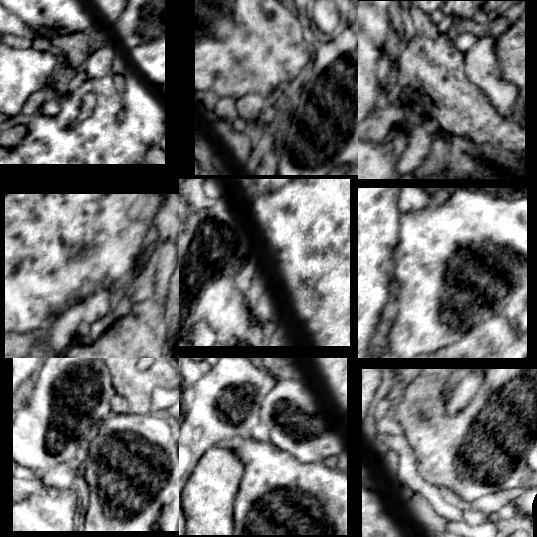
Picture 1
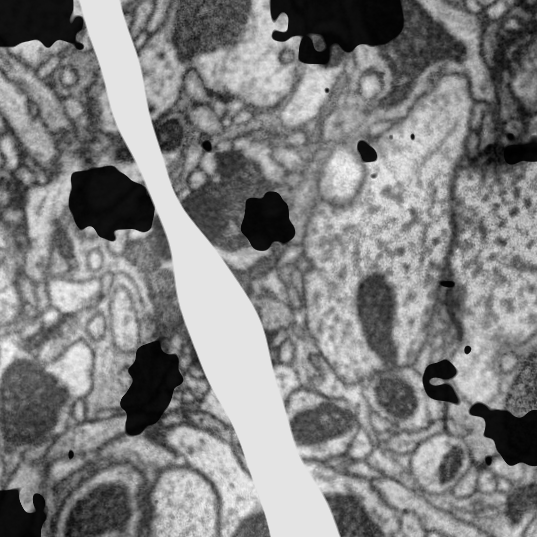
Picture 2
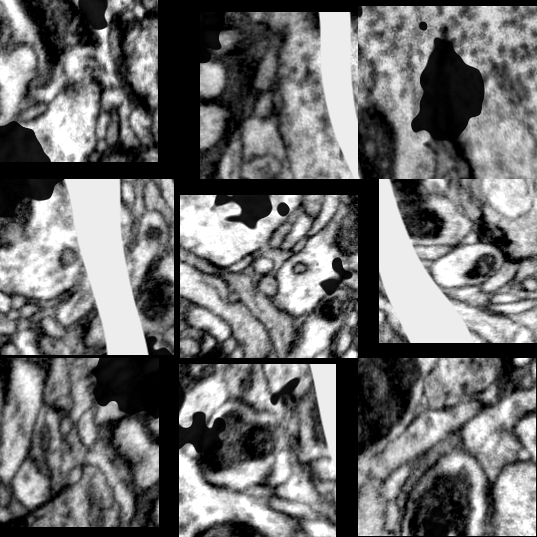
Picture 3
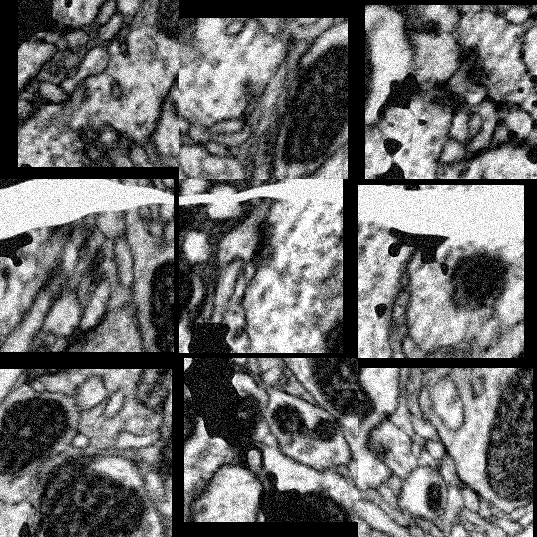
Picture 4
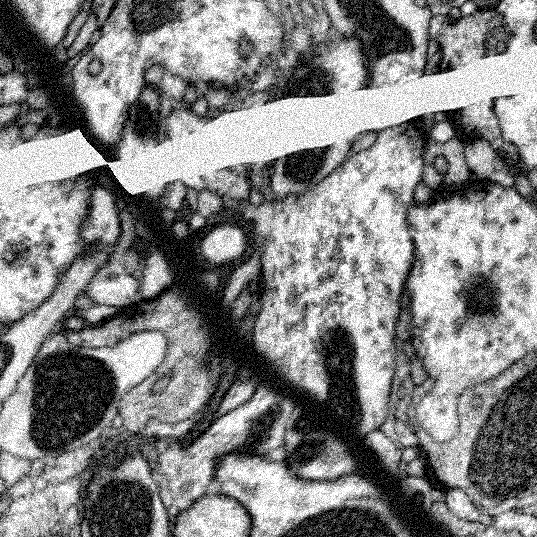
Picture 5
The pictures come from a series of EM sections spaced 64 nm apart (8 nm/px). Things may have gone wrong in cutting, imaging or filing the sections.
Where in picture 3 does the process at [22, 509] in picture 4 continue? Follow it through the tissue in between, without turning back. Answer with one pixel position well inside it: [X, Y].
[392, 486]

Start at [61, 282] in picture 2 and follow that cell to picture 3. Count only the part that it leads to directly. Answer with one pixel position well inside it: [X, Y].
[30, 487]

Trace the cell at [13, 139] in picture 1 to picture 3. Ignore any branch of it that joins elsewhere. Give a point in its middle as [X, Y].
[190, 347]

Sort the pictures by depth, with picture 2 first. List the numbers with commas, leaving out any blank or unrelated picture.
2, 3, 5, 4, 1

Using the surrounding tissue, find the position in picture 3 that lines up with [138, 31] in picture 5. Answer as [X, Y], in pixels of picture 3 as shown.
[344, 250]

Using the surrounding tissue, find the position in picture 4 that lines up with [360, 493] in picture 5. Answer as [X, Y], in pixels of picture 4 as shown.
[332, 484]

